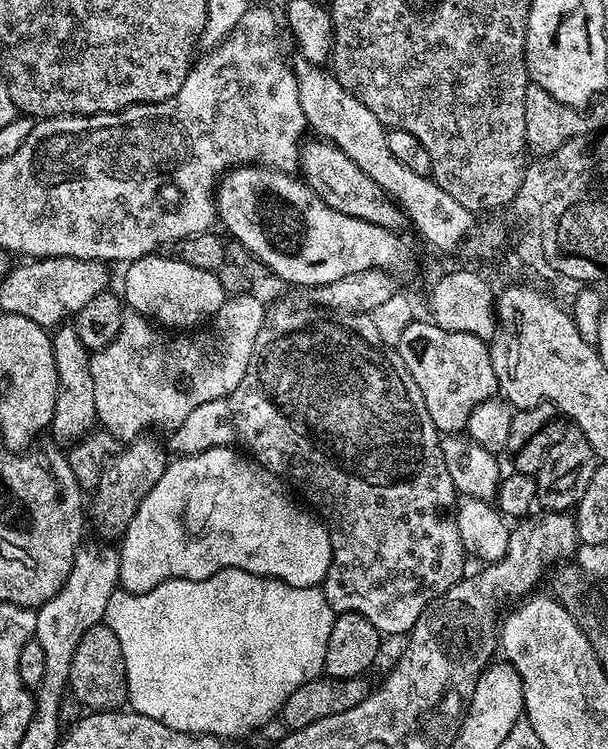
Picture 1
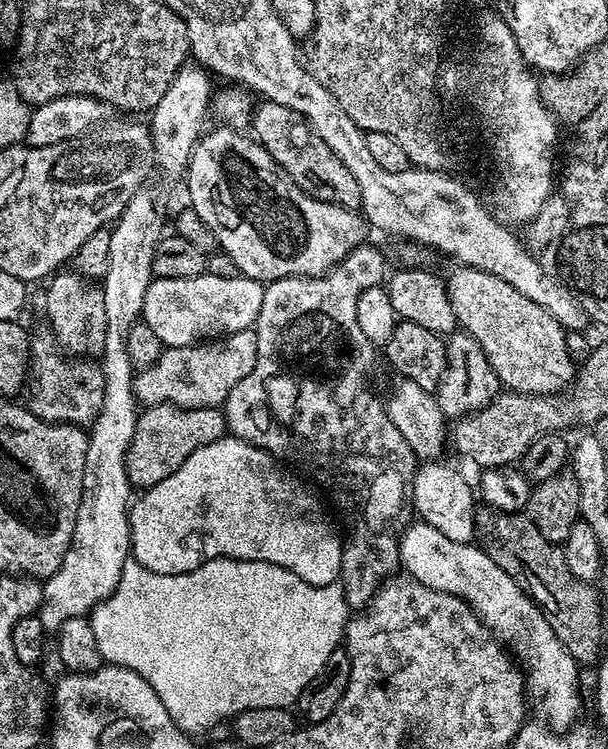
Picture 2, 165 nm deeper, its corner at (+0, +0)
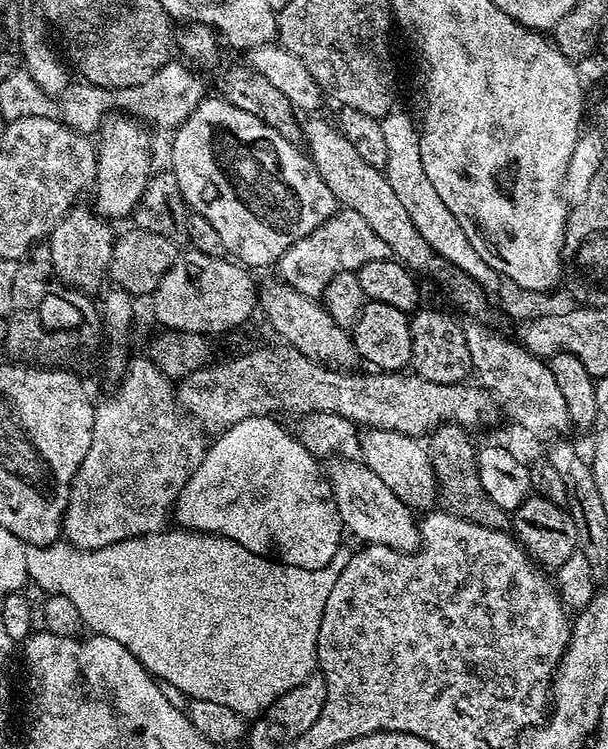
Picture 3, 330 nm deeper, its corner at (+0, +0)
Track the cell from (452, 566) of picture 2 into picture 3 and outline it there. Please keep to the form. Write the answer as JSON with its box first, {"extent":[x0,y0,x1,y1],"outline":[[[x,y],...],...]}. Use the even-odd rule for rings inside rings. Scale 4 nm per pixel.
{"extent":[326,458,420,552],"outline":[[[332,458],[327,461],[326,475],[338,506],[340,523],[349,533],[364,540],[360,542],[390,546],[399,552],[415,552],[420,547],[420,526],[417,517],[412,517],[415,516],[413,509],[407,508],[374,470],[356,458]]]}

